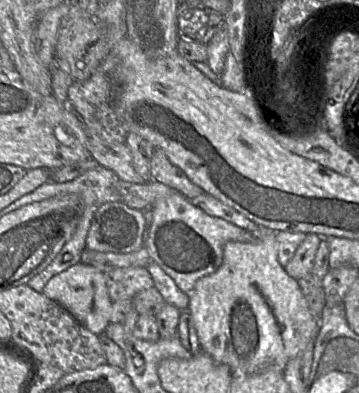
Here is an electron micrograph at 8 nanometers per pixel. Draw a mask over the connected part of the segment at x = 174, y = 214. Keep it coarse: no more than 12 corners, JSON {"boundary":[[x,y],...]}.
{"boundary":[[179,192],[150,207],[144,247],[184,293],[250,232]]}

